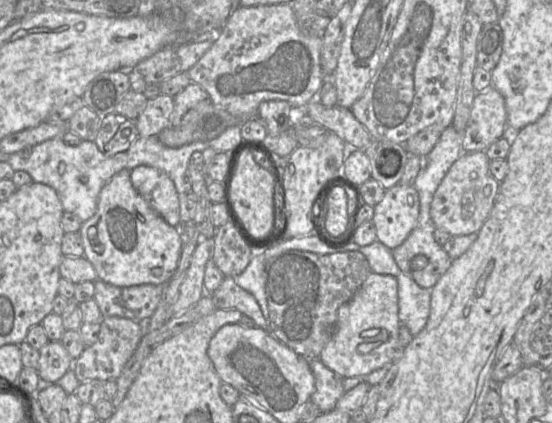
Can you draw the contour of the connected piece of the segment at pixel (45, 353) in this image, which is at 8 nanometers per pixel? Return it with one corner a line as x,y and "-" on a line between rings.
49,340
39,351
38,375
44,381
56,383
73,364
60,341

